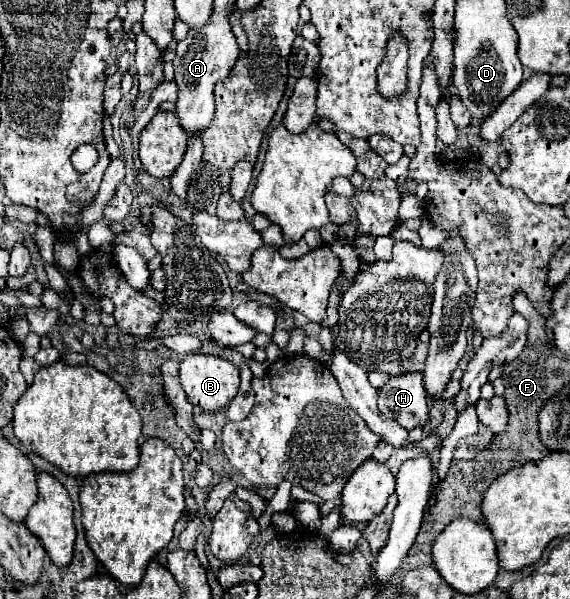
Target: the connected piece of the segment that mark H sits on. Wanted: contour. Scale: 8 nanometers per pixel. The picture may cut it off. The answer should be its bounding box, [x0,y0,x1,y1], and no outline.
[378,372,428,430]

